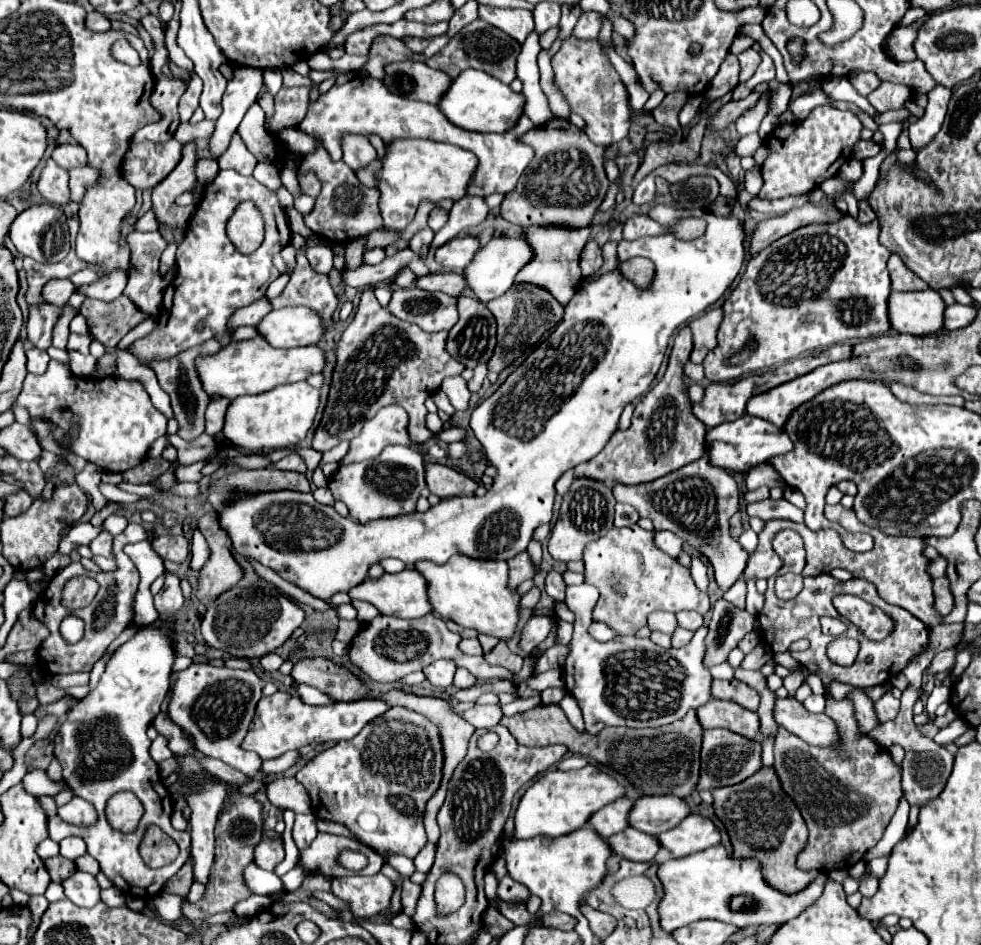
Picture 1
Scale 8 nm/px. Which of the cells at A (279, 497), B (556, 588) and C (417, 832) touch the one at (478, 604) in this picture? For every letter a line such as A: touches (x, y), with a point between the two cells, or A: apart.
A: touches (459, 555)
B: apart
C: apart

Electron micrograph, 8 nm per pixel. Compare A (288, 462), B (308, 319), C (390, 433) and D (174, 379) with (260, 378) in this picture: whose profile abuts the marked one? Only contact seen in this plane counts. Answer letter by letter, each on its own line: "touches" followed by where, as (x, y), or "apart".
A: apart
B: touches (284, 347)
C: apart
D: touches (198, 370)

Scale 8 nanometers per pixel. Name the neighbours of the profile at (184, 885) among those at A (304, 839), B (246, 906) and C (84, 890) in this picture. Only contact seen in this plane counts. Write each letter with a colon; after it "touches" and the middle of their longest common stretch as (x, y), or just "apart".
A: apart
B: apart
C: apart

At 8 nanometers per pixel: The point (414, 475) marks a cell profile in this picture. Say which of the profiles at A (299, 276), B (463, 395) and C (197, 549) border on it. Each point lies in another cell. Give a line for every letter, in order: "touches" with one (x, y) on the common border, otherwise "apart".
A: apart
B: apart
C: apart

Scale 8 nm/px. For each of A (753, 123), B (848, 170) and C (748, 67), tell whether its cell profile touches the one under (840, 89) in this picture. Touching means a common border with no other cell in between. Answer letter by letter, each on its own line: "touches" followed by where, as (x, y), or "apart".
A: apart
B: apart
C: apart

